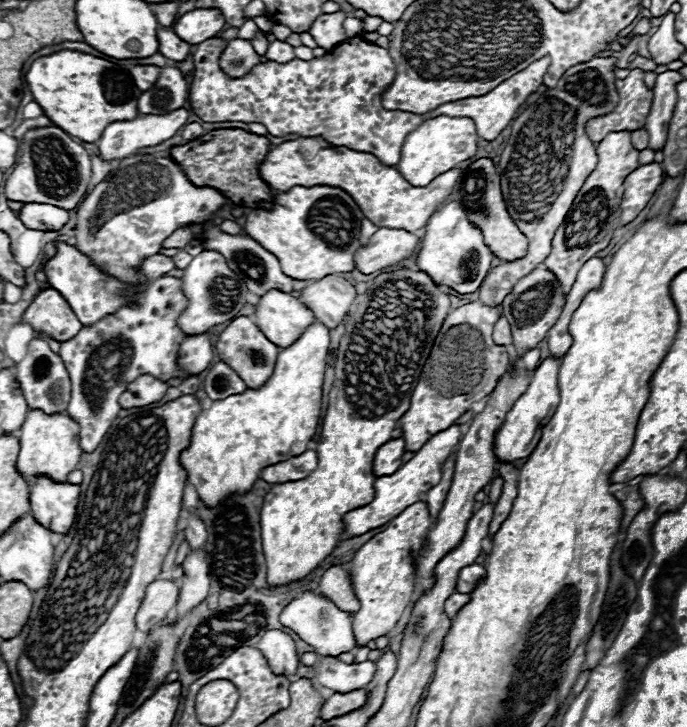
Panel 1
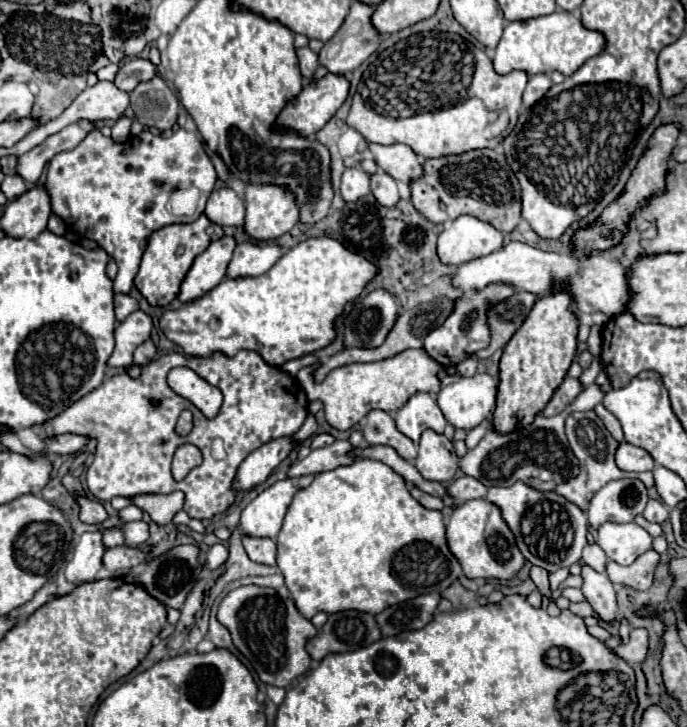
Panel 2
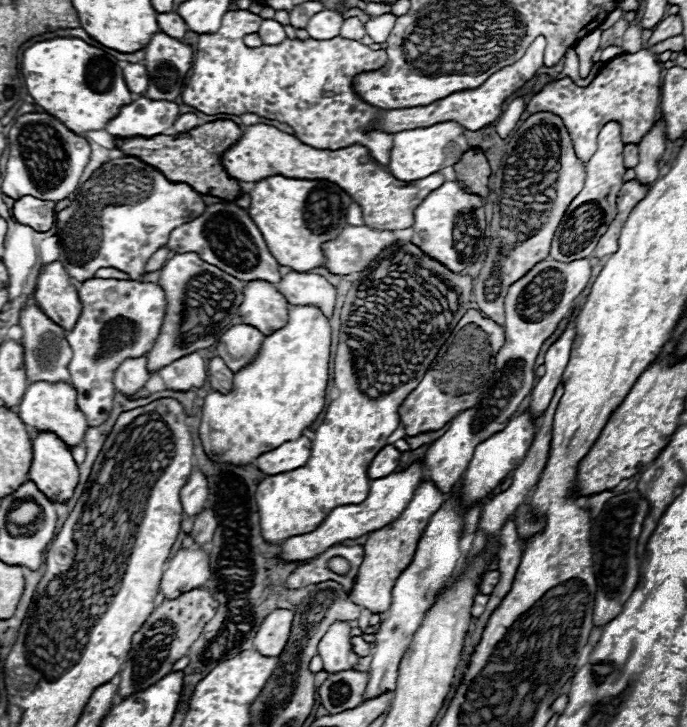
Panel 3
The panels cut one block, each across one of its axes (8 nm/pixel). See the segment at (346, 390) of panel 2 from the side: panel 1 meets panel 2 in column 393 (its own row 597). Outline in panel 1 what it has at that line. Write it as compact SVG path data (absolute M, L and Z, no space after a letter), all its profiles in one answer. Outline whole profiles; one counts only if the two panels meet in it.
M416 502L398 514L384 532L370 538L350 562L352 584L356 598L360 600L360 610L354 614L356 646L366 646L370 640L386 636L400 620L404 608L412 600L416 588L416 556L424 546L432 518L426 502Z

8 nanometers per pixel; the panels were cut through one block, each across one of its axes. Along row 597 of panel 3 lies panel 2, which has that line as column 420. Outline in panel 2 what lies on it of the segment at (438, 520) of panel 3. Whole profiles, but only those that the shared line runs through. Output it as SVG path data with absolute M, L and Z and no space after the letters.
M416 392L394 416L396 428L408 436L414 444L418 444L420 434L424 430L434 430L438 434L444 432L446 420L434 400L432 394Z

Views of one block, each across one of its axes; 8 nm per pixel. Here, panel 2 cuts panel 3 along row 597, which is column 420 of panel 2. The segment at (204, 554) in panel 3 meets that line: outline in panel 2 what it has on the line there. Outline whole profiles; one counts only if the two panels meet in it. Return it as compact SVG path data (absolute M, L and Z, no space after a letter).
M370 144L368 148L374 154L376 164L384 172L388 172L394 180L410 186L412 182L422 178L422 162L410 146L406 146L406 144L390 144L390 146Z

